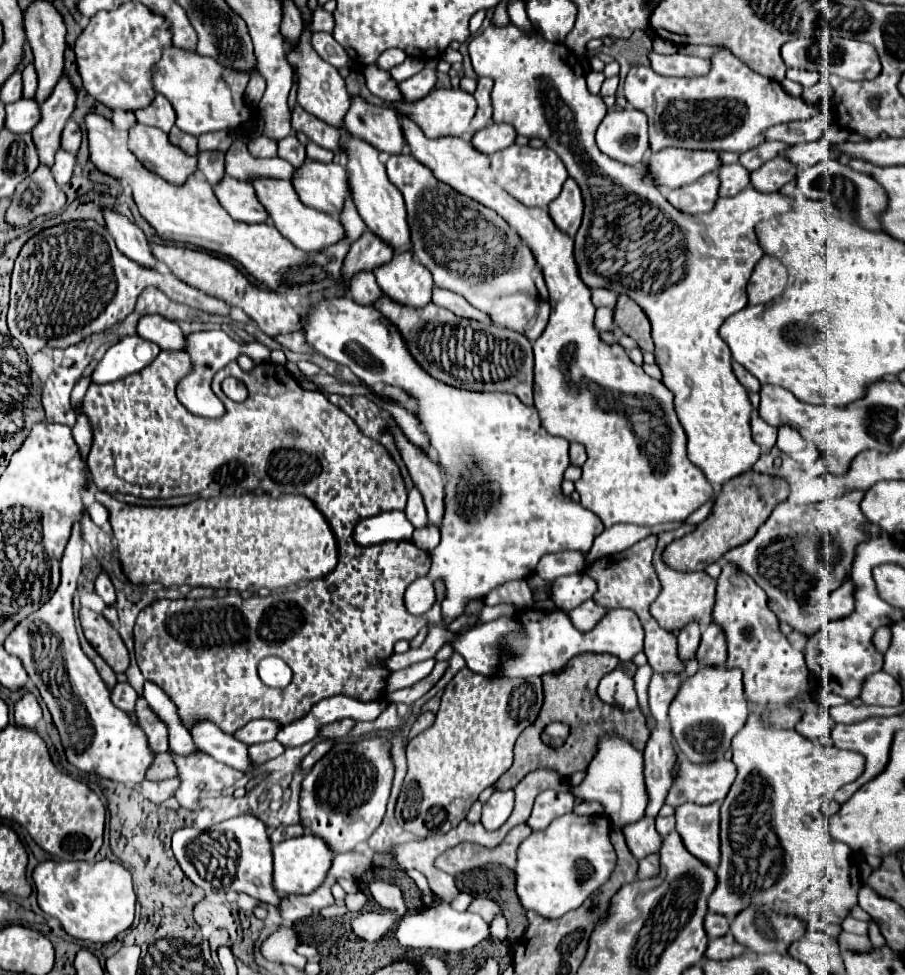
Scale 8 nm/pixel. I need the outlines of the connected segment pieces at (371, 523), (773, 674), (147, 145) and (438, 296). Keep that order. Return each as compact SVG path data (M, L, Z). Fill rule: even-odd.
M387 511L371 519L363 519L355 527L355 541L359 545L375 545L383 541L411 541L413 525L403 511Z
M723 561L721 575L717 579L717 601L713 609L713 621L719 623L727 637L727 667L739 667L743 671L745 697L751 705L781 707L791 697L809 691L809 669L803 661L803 653L795 651L785 635L779 631L775 613L767 609L767 595L747 575L741 573L735 563Z
M137 123L129 129L129 149L149 171L157 173L171 185L183 185L193 173L197 173L197 157L171 145L167 133L155 127Z
M435 287L435 293L433 293L433 303L439 305L439 307L445 307L449 309L451 313L455 313L457 317L467 317L467 319L475 319L475 321L487 321L487 323L493 323L491 317L479 309L475 309L473 305L469 305L461 295L453 293L453 291L445 291L445 289L437 289Z

